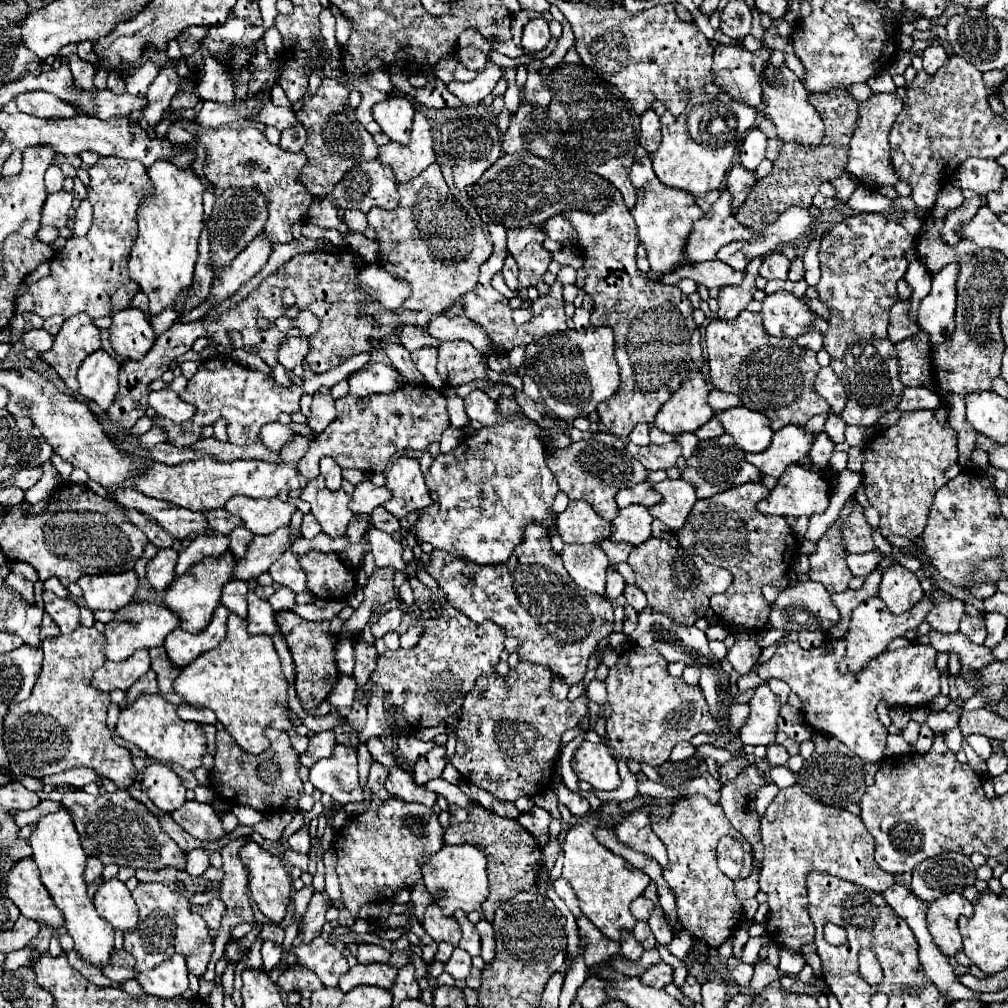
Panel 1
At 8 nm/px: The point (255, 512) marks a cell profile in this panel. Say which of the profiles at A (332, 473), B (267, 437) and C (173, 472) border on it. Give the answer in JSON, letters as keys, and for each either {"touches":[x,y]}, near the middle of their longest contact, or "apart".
{"A":"apart","B":"apart","C":{"touches":[248,497]}}

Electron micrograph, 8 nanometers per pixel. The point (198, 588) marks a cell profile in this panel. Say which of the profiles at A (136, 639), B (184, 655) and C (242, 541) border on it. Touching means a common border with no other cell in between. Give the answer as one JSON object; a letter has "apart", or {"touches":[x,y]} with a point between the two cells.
{"A":{"touches":[172,611]},"B":{"touches":[204,628]},"C":{"touches":[234,553]}}

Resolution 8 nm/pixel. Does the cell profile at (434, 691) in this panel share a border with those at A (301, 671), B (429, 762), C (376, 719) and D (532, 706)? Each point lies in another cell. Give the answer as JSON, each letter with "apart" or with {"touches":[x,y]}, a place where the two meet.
{"A":"apart","B":"apart","C":{"touches":[382,688]},"D":{"touches":[473,687]}}

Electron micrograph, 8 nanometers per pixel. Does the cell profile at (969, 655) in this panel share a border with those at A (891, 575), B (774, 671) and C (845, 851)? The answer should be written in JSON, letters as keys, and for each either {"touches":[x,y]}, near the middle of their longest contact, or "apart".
{"A":"apart","B":{"touches":[933,647]},"C":"apart"}

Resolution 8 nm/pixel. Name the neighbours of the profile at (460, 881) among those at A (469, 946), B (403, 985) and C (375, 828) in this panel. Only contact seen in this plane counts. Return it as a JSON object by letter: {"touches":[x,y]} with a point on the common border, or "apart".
{"A":{"touches":[459,910]},"B":"apart","C":{"touches":[426,860]}}

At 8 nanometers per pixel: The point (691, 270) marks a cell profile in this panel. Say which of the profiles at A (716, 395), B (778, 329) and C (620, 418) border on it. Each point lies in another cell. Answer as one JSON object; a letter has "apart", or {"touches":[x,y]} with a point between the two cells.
{"A":"apart","B":"apart","C":{"touches":[665,284]}}

